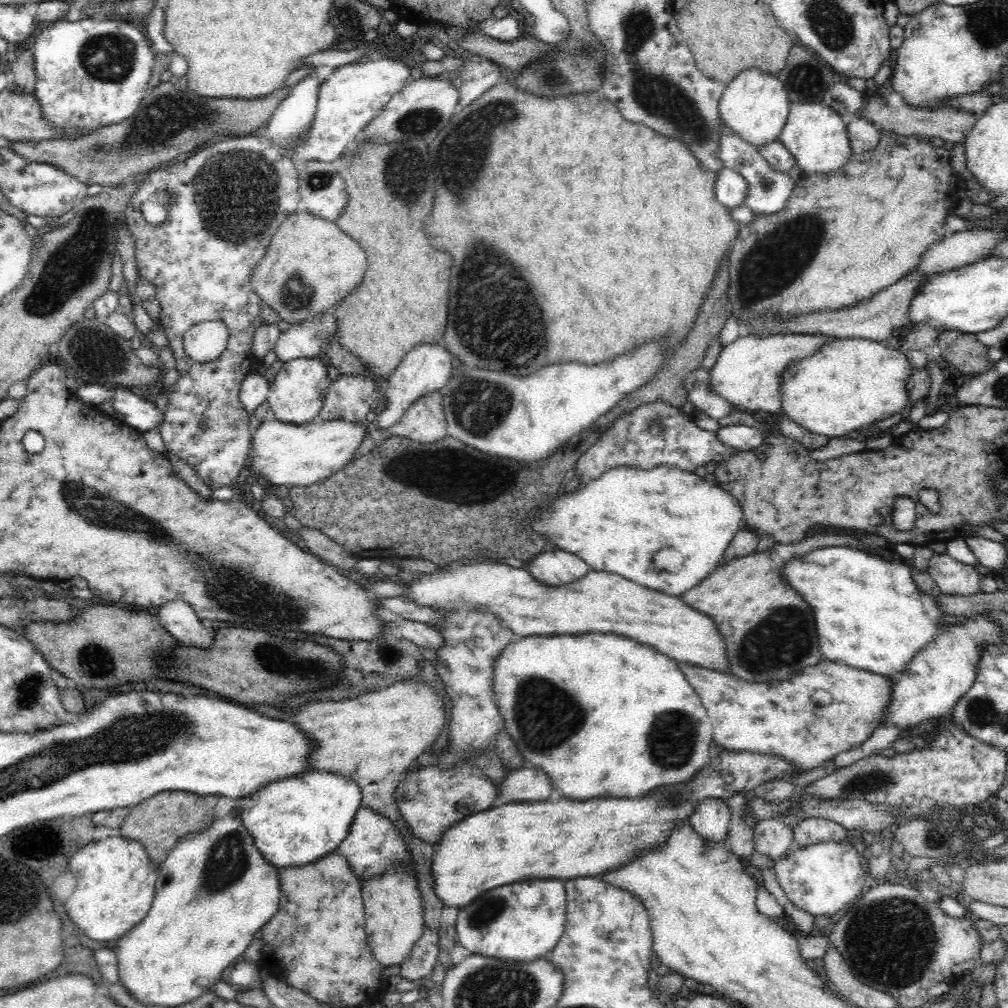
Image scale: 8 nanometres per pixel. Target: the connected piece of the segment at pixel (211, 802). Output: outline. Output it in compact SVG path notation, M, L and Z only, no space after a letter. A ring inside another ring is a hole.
M166 791L154 794L131 810L121 824L120 832L124 838L140 841L146 849L150 862L160 866L174 848L175 844L190 832L206 830L214 820L214 810L218 796L200 796L182 791Z

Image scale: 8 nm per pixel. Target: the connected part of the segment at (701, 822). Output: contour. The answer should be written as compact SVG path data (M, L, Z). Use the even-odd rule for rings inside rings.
M710 797L702 799L696 806L694 814L689 816L688 823L700 833L704 843L725 842L725 836L730 822L728 804L722 799Z

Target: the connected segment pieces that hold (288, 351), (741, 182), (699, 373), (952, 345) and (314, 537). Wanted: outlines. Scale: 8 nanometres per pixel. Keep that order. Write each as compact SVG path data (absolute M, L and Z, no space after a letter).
M320 313L312 320L289 326L281 333L274 352L283 363L295 358L314 358L336 337L338 324L333 314Z
M722 167L717 172L715 196L722 205L728 208L728 210L734 208L735 206L744 204L743 200L746 194L748 194L748 183L746 183L746 180L744 180L739 172L736 172L728 167Z
M700 365L684 379L687 400L695 408L696 413L704 412L710 418L724 418L733 409L732 404L711 391L709 383L710 371Z
M940 332L937 337L936 344L938 344L941 352L941 357L958 368L958 375L961 378L971 377L973 375L982 374L986 370L990 370L993 362L988 359L988 347L976 339L974 334L964 334L958 332Z
M304 527L299 531L300 539L304 540L312 555L328 565L338 569L352 569L356 566L358 558L352 557L346 550L341 548L336 542L327 538L320 530L312 527Z

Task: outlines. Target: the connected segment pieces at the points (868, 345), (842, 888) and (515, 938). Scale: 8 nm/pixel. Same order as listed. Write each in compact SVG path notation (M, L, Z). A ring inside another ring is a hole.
M838 337L826 341L812 356L792 361L781 374L781 412L814 434L830 438L873 425L908 408L905 389L912 364L906 354L885 342Z
M824 841L810 846L794 846L774 861L776 879L796 908L809 912L814 918L836 918L843 914L862 892L866 882L860 855L852 843Z
M530 879L520 881L510 886L498 886L496 890L484 892L480 898L474 898L470 904L459 908L455 929L458 934L457 942L470 950L472 955L479 954L485 957L502 959L503 961L532 962L544 957L550 952L563 935L567 917L567 892L564 879ZM534 886L540 890L540 900L532 908L524 908L520 902L520 894Z

